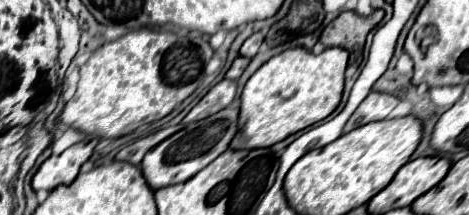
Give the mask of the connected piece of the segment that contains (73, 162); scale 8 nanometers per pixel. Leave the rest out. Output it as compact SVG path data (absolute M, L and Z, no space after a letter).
M82 140L74 146L70 146L60 156L50 156L34 174L32 188L38 190L54 190L56 186L68 186L74 182L74 178L80 172L80 166L92 156L92 150L98 142L94 140Z

